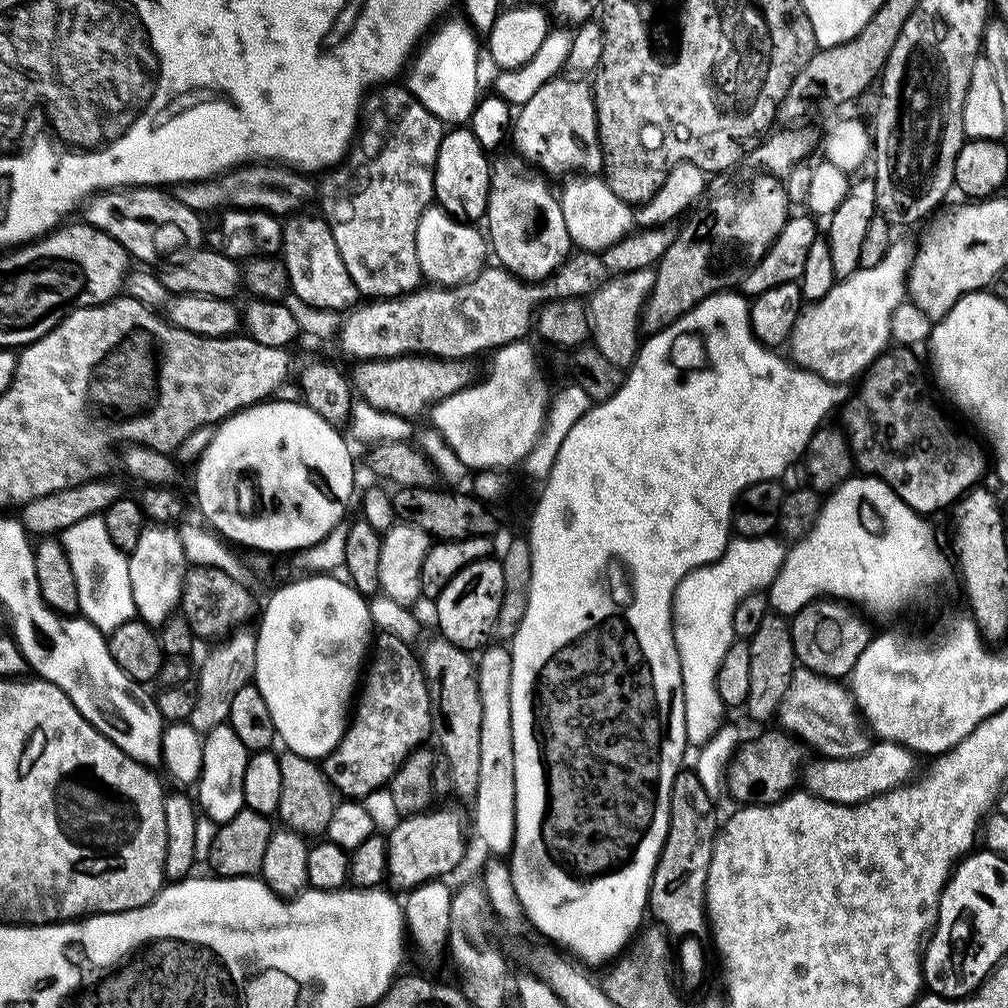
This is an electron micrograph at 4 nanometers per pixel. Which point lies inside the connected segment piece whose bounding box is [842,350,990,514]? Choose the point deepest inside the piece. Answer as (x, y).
(896, 432)

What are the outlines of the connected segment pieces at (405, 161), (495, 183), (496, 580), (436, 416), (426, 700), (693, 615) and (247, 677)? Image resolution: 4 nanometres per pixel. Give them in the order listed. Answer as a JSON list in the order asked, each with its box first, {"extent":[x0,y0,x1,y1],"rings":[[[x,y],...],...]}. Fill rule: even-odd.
[{"extent":[318,82,446,298],"rings":[[[385,82],[369,91],[362,101],[362,127],[339,164],[327,169],[318,180],[318,205],[323,219],[334,234],[338,254],[346,262],[346,274],[364,298],[405,296],[421,287],[418,266],[418,222],[433,203],[434,172],[438,146],[446,131],[445,121],[439,120],[403,83]]]},{"extent":[486,160,574,280],"rings":[[[514,160],[491,161],[492,188],[488,191],[488,210],[486,213],[486,236],[490,241],[490,252],[497,256],[499,267],[507,269],[521,280],[544,280],[556,273],[574,250],[570,230],[566,230],[564,207],[560,205],[557,193],[548,189],[543,175],[529,170],[523,163]]]},{"extent":[434,559,506,650],"rings":[[[499,559],[479,560],[458,570],[458,574],[454,574],[454,578],[450,578],[444,584],[434,599],[436,624],[440,627],[439,635],[454,646],[465,650],[473,650],[472,648],[476,647],[479,649],[487,645],[488,631],[491,628],[493,631],[497,627],[500,611],[504,605],[505,586],[506,574],[502,574]]]},{"extent":[431,342,549,470],"rings":[[[528,342],[504,344],[491,356],[484,380],[469,383],[431,409],[431,427],[468,470],[507,470],[511,464],[519,465],[538,442],[549,414],[548,384]]]},{"extent":[322,634,434,798],"rings":[[[380,634],[375,637],[374,651],[344,737],[333,752],[324,757],[322,767],[341,797],[364,798],[360,796],[368,796],[379,788],[381,791],[398,766],[433,732],[434,701],[413,645],[398,637]]]},{"extent":[672,536,786,746],"rings":[[[759,536],[753,540],[733,539],[718,560],[686,574],[676,588],[676,596],[672,599],[672,633],[682,670],[689,745],[703,746],[725,723],[726,706],[718,694],[716,679],[718,666],[722,666],[722,658],[726,658],[726,650],[734,639],[734,610],[742,597],[767,589],[780,572],[786,548],[779,542],[772,536]]]},{"extent":[187,630,256,734],"rings":[[[237,630],[227,638],[221,639],[208,652],[208,657],[200,664],[200,680],[196,687],[194,710],[188,716],[187,723],[197,734],[209,732],[214,726],[227,724],[230,705],[234,703],[234,694],[242,686],[253,683],[256,674],[256,632]]]}]

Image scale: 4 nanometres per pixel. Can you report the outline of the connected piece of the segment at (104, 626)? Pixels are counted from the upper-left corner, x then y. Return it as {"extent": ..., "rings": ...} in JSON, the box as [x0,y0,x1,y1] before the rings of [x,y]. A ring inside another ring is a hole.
{"extent":[62,515,136,634],"rings":[[[103,515],[91,516],[70,526],[62,533],[62,543],[74,570],[74,582],[78,582],[79,615],[105,634],[118,630],[122,622],[133,619],[136,607],[130,590],[128,558],[114,546]]]}

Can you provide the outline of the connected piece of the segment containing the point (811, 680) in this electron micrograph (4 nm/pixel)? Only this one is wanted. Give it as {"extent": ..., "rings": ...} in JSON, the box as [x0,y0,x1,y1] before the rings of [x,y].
{"extent":[779,666,870,760],"rings":[[[797,666],[794,670],[794,674],[790,678],[790,686],[780,703],[779,720],[779,727],[789,736],[799,740],[809,749],[817,748],[820,751],[817,753],[821,757],[830,760],[858,758],[858,754],[862,754],[870,746],[870,733],[861,717],[859,708],[856,707],[856,700],[851,691],[841,681],[832,680],[829,676],[814,674],[814,670],[809,668]]]}

